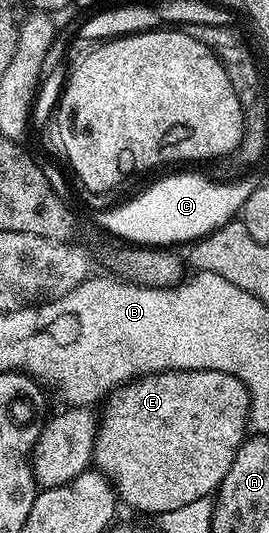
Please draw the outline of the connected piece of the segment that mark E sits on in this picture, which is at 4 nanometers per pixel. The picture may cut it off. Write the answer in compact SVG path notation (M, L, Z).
M174 370L173 372L151 372L148 376L137 376L128 384L122 384L108 393L103 401L102 409L98 416L96 429L96 441L92 451L92 459L95 467L103 472L112 482L117 497L128 508L136 512L152 512L159 514L170 510L180 509L183 505L189 505L198 499L211 497L220 487L222 478L226 478L226 470L230 470L230 462L234 462L234 454L238 454L241 444L246 439L248 432L248 411L250 410L250 398L246 386L234 378L234 374L222 374L218 370Z

